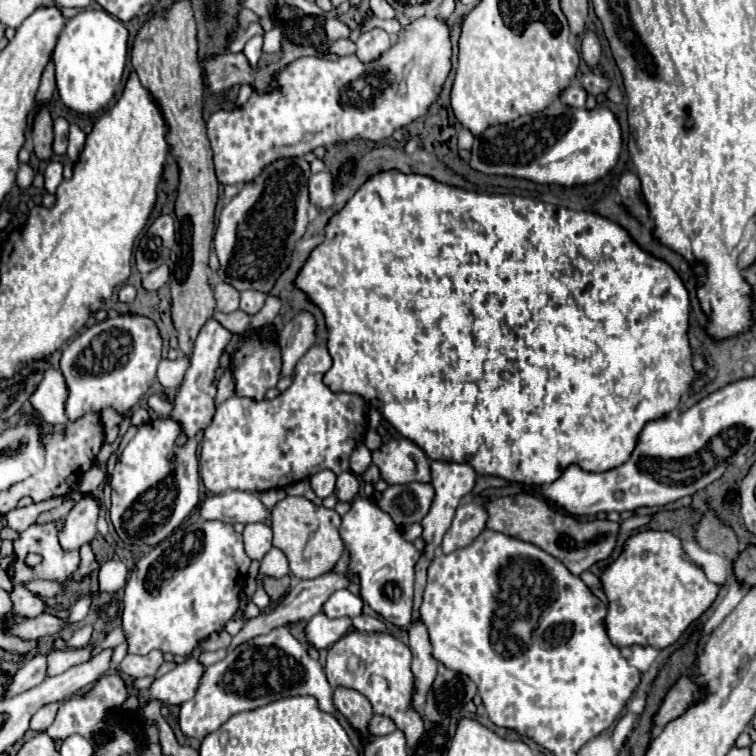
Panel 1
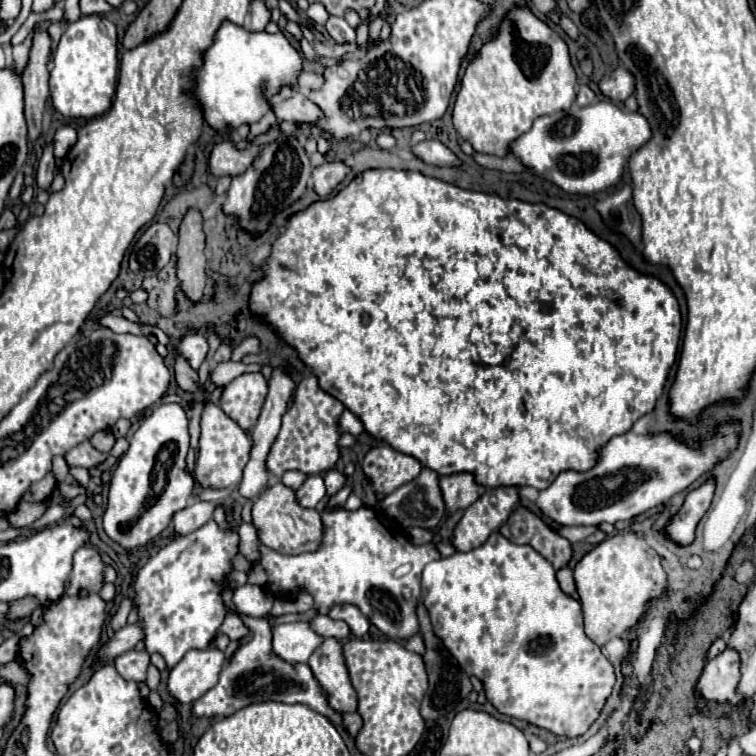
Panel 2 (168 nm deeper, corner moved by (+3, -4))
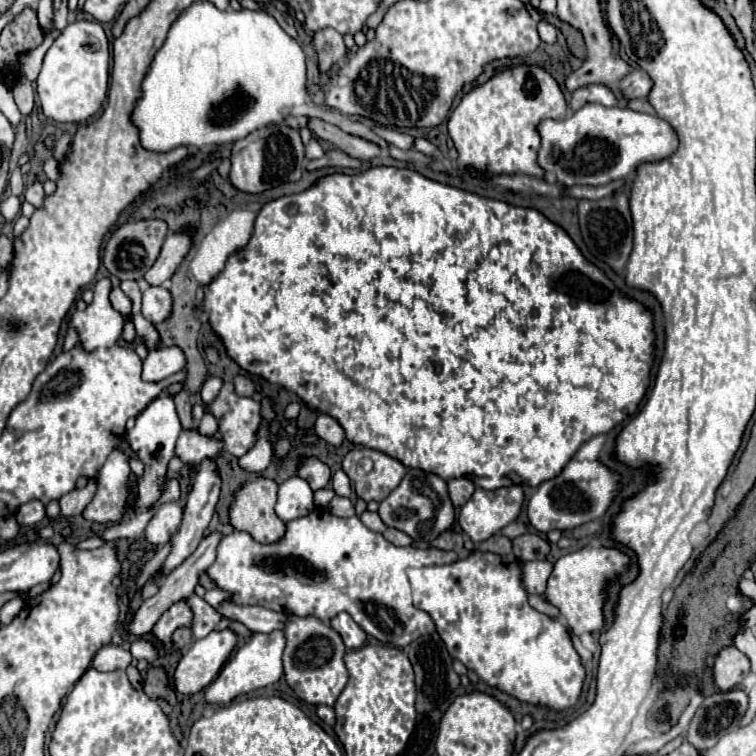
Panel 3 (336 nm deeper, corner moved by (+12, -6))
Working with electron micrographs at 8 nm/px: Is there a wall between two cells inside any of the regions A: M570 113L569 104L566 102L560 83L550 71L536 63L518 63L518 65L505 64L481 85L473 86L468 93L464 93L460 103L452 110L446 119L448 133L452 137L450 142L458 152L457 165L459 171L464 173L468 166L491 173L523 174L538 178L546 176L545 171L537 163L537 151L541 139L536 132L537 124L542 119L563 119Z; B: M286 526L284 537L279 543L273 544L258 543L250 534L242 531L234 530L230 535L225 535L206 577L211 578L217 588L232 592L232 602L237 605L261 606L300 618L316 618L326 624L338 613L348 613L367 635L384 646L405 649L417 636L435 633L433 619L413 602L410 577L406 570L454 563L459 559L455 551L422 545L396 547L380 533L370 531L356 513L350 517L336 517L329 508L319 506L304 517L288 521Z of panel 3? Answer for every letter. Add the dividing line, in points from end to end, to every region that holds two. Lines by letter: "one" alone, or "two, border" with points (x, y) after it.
A: one
B: one

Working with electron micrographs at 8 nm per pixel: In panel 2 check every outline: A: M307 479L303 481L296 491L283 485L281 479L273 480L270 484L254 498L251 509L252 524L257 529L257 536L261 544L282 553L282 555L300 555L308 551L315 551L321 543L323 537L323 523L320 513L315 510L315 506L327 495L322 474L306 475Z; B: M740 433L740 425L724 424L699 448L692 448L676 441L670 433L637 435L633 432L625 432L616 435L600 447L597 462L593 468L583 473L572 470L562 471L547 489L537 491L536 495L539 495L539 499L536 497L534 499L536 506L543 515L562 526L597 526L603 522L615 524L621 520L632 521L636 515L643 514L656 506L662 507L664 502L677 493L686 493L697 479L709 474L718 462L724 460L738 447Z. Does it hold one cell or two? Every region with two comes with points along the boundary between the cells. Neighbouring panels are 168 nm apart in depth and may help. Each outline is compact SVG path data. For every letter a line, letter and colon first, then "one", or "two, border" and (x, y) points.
A: two, border (295, 491), (295, 500), (299, 505), (314, 508)
B: one

